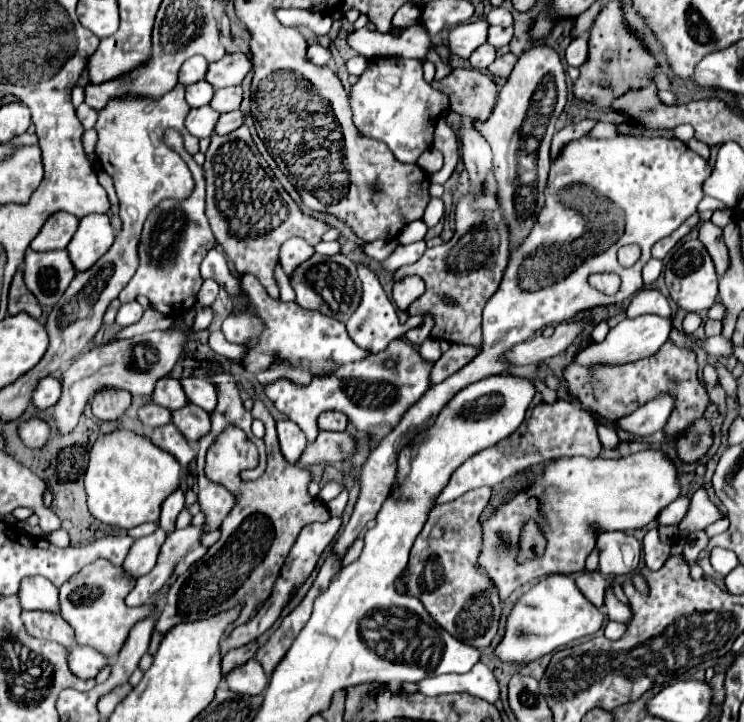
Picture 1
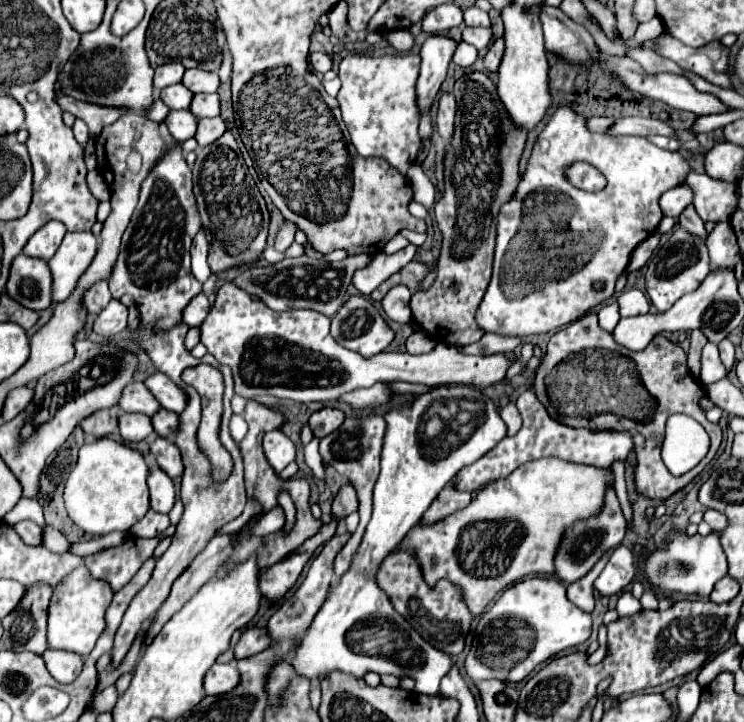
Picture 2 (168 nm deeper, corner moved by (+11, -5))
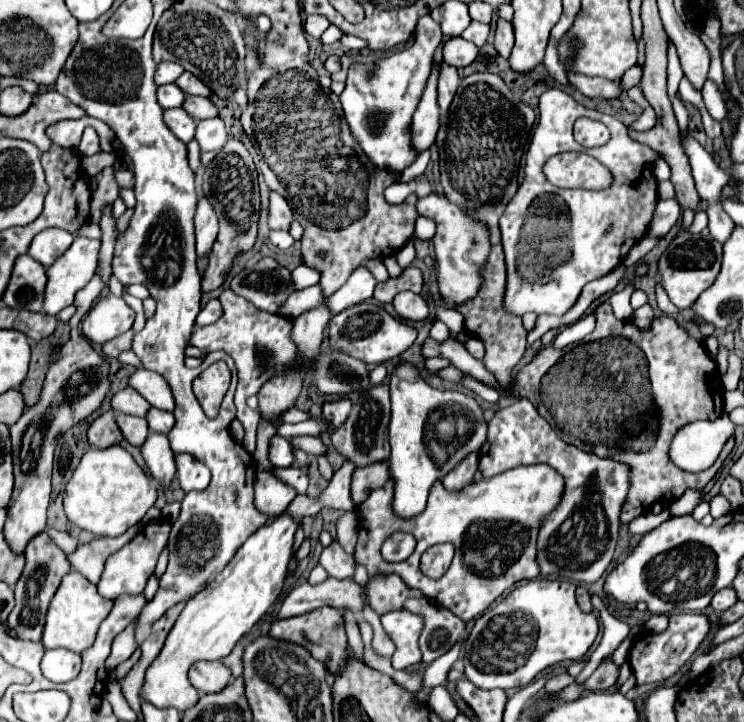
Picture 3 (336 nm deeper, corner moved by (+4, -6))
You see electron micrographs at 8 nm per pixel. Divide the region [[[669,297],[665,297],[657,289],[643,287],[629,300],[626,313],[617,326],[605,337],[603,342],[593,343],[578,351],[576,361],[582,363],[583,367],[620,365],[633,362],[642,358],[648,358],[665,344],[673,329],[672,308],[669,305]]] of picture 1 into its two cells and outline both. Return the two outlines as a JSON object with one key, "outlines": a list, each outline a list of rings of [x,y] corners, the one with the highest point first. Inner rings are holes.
{"outlines":[[[[643,287],[629,300],[624,316],[635,318],[643,314],[657,314],[672,317],[672,308],[669,303],[669,297],[665,297],[659,290]]],[[[643,314],[635,318],[623,316],[617,326],[605,337],[603,342],[593,343],[590,346],[578,351],[576,361],[582,363],[583,367],[620,365],[626,362],[633,362],[642,358],[648,358],[665,344],[673,329],[673,316],[664,317],[657,314]]]]}

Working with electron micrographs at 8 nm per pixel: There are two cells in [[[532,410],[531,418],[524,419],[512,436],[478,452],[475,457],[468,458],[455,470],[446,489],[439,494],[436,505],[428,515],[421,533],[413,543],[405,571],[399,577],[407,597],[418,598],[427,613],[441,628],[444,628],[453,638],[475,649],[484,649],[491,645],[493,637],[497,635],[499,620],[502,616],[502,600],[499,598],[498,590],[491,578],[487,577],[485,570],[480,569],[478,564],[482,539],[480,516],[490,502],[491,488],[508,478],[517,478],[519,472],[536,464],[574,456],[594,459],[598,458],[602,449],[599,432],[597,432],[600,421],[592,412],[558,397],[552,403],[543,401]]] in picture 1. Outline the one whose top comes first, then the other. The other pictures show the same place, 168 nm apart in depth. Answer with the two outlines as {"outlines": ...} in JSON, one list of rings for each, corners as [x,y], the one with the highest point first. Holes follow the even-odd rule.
{"outlines":[[[[558,397],[552,403],[543,401],[532,410],[531,418],[524,419],[512,436],[478,452],[475,457],[468,458],[462,466],[459,466],[452,474],[446,489],[439,494],[436,504],[451,502],[470,490],[493,488],[508,478],[517,478],[519,472],[548,460],[574,456],[598,458],[602,449],[597,432],[600,421],[592,412]]],[[[482,487],[451,502],[436,504],[413,543],[405,571],[399,577],[407,597],[418,598],[441,628],[475,649],[491,645],[502,616],[498,590],[478,564],[482,539],[480,516],[490,502],[491,492],[491,488]]]]}

